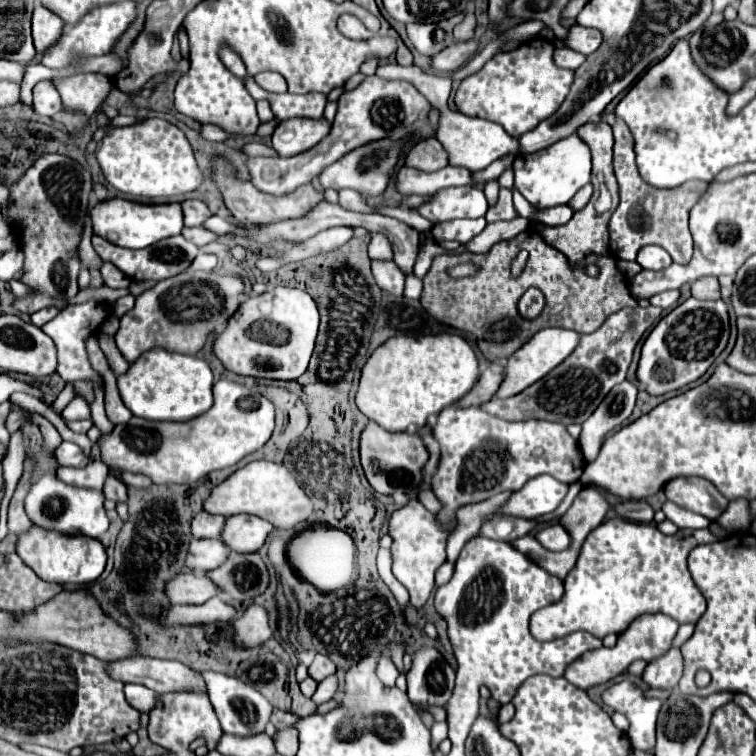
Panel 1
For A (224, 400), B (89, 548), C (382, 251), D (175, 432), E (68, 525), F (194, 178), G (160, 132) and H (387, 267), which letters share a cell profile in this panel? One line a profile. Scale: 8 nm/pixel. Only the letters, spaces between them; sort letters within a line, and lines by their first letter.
A D
B
C
E
F G
H

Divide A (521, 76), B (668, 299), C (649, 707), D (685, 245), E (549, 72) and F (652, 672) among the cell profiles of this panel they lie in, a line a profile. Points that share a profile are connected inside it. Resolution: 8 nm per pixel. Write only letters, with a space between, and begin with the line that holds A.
A E
B
C
D
F

